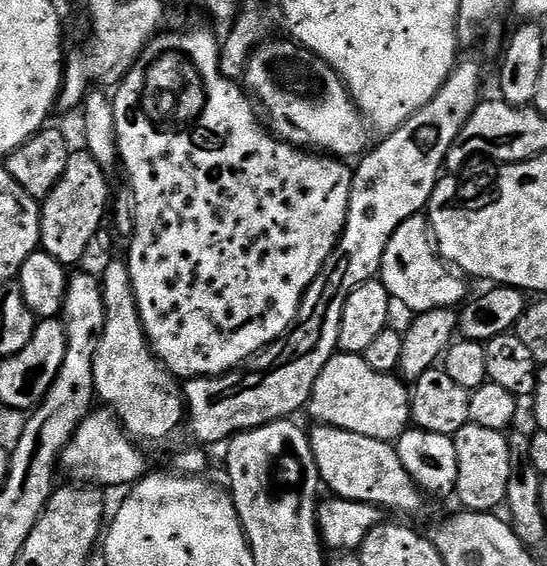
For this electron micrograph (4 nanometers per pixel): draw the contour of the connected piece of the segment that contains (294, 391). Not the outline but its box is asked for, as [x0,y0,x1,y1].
[183,59,480,445]

